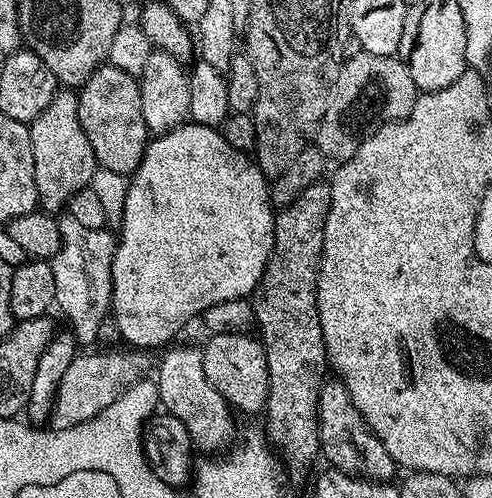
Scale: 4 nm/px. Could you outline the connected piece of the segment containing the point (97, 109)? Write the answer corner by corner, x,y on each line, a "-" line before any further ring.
111,65
99,67
79,88
76,100
78,121
90,149
94,149
97,164
125,177
135,173
150,142
146,117
142,117
139,78

